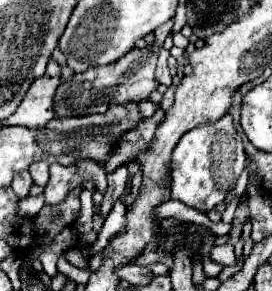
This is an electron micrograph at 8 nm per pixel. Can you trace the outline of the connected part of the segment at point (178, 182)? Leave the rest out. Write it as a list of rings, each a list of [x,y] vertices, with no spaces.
[[[226,114],[218,122],[198,126],[180,138],[172,152],[172,198],[198,212],[210,212],[216,204],[224,202],[244,166],[242,138],[232,124],[232,116]]]

